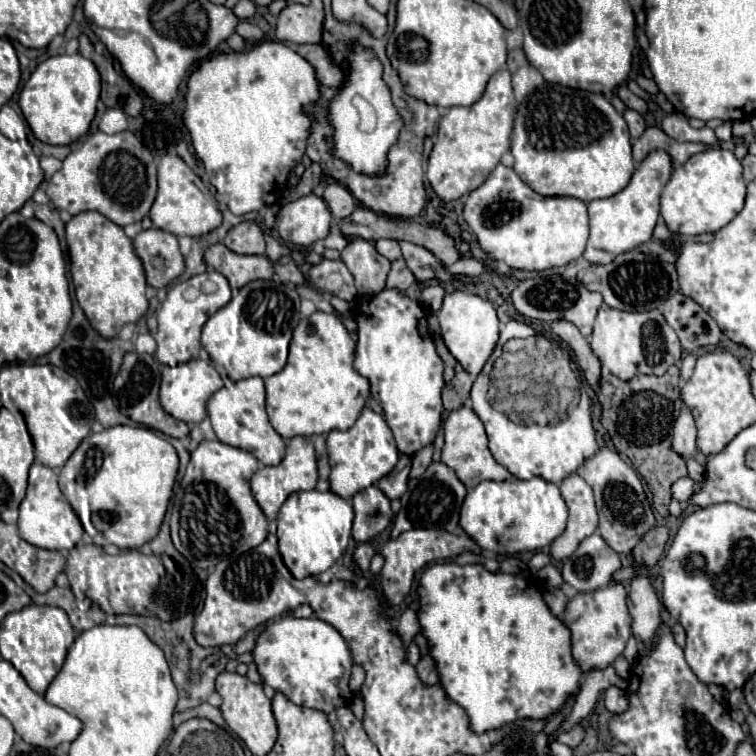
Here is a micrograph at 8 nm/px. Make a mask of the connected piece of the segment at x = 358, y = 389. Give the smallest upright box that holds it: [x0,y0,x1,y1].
[265,311,369,439]

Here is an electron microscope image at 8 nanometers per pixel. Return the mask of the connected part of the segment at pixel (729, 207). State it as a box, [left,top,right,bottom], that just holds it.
[661,149,745,237]

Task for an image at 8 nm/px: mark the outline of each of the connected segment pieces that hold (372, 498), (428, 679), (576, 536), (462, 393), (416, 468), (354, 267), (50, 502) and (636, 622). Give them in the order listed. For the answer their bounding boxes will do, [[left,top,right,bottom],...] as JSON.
[[353,487,393,541],[415,655,439,687],[551,473,597,561],[441,367,473,411],[411,443,433,477],[341,239,391,293],[19,463,83,551],[629,575,661,641]]

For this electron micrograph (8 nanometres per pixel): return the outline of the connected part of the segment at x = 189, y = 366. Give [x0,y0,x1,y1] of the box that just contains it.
[161,359,223,423]

